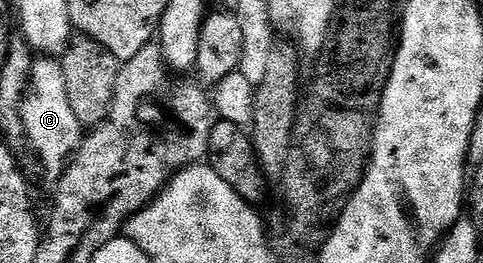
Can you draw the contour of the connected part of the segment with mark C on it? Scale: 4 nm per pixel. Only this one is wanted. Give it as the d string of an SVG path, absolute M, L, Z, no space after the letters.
M48 55L33 60L32 76L26 86L24 99L20 102L18 121L22 129L24 125L28 145L36 152L41 167L53 175L63 173L82 140L82 126L66 97L66 82L59 60Z

